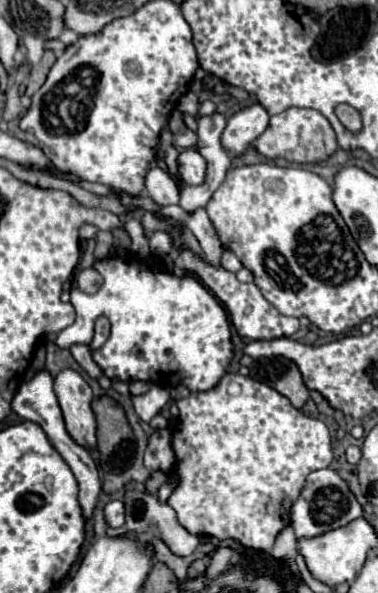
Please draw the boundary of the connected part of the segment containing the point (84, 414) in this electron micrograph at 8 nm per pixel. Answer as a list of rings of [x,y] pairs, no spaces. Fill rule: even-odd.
[[[62,369],[54,379],[54,393],[62,409],[66,431],[84,449],[96,449],[96,419],[92,413],[92,389],[74,369]]]

